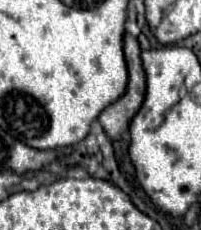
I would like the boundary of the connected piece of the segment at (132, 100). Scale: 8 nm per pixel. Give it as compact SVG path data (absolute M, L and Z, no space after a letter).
M128 34L124 38L124 56L128 64L126 94L118 102L104 108L102 114L98 116L98 122L112 140L120 140L122 134L128 132L130 120L136 116L146 98L146 74L140 60L140 46L138 40Z

